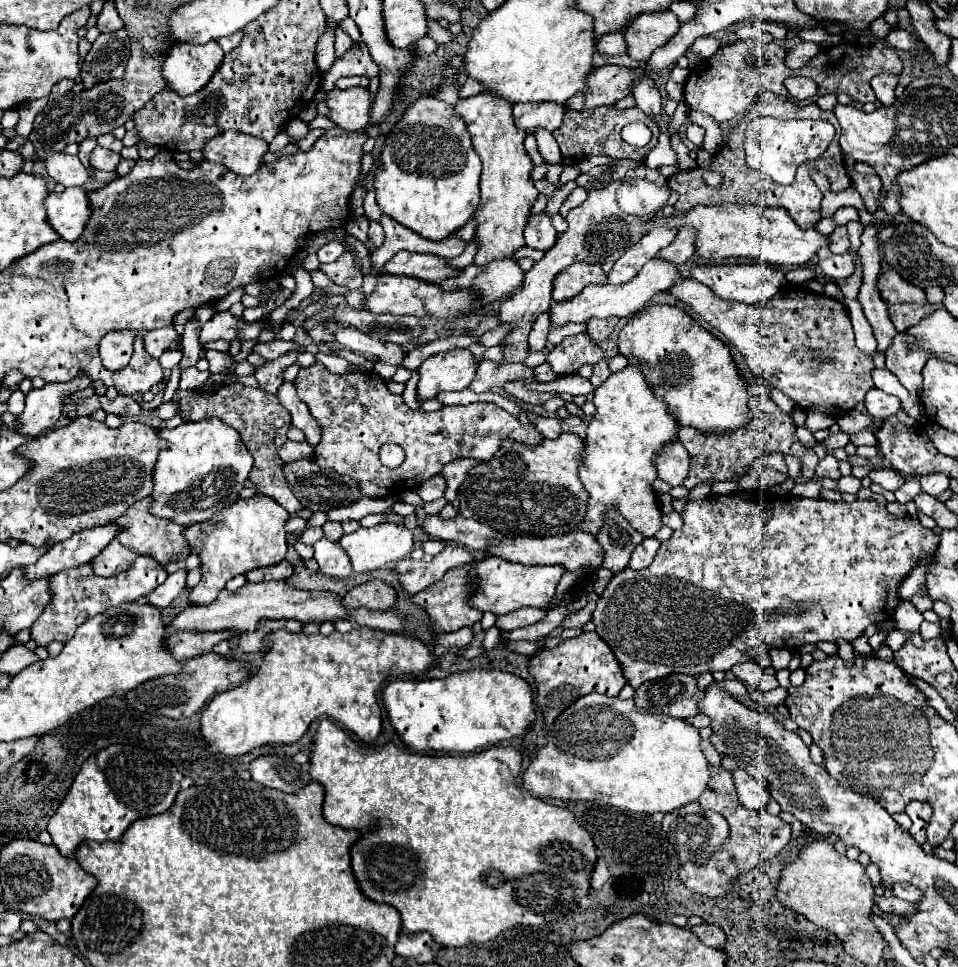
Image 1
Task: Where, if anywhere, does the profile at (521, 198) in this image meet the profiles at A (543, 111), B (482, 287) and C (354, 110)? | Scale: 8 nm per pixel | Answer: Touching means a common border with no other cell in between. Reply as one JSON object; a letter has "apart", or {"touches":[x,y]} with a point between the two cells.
{"A":{"touches":[515,122]},"B":{"touches":[490,261]},"C":"apart"}

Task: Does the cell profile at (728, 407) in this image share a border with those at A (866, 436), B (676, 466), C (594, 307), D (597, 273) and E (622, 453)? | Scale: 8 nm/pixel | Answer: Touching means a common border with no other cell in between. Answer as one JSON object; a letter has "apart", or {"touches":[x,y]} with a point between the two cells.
{"A":"apart","B":"apart","C":{"touches":[641,310]},"D":"apart","E":{"touches":[655,392]}}

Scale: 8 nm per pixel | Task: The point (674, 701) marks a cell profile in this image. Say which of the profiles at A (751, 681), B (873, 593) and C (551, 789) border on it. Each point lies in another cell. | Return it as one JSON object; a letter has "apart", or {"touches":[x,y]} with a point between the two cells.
{"A":"apart","B":{"touches":[665,675]},"C":{"touches":[656,714]}}

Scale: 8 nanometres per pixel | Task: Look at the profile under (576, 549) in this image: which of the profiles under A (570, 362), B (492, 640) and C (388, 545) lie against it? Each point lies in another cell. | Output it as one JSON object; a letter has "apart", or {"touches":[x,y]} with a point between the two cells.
{"A":"apart","B":"apart","C":"apart"}

